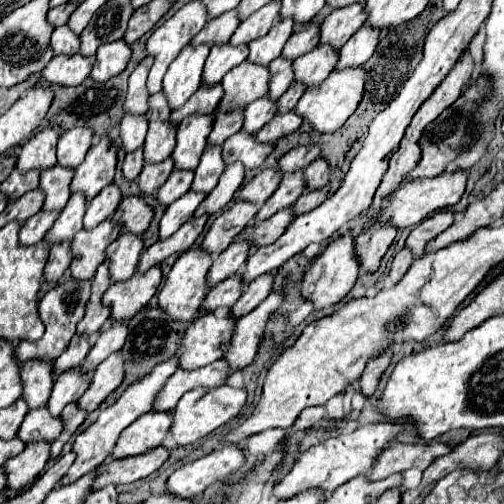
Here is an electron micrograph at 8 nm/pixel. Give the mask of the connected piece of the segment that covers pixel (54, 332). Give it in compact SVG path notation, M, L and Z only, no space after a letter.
M66 279L64 283L50 289L40 299L38 311L40 311L40 317L42 317L42 321L46 325L46 333L42 335L40 341L20 341L20 345L16 347L16 357L22 363L28 361L28 359L36 359L36 357L56 359L56 357L60 357L60 353L64 353L64 349L68 347L70 339L76 333L76 323L84 317L84 309L88 305L88 297L90 297L90 287L92 287L92 279L86 279L86 281Z

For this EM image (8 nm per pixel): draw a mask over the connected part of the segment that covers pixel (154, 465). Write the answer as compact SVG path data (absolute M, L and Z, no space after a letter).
M156 447L140 457L126 457L118 461L110 461L100 469L100 477L96 477L96 489L108 485L108 483L134 483L138 479L144 479L160 469L160 465L168 459L166 447Z

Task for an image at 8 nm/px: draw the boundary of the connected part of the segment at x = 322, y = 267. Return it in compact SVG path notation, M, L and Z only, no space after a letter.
M346 235L346 237L340 237L340 239L334 239L326 251L308 265L308 269L304 271L304 279L302 279L302 287L300 287L300 295L314 303L314 309L326 309L326 307L332 307L336 303L340 303L348 291L354 287L356 283L356 277L360 273L360 267L356 263L356 257L354 257L354 237Z

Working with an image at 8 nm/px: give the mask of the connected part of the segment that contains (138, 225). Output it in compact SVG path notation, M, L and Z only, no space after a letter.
M130 195L130 197L122 199L122 203L118 205L118 209L116 209L116 213L112 217L116 221L124 223L124 231L142 235L148 229L150 221L154 217L154 211L142 197Z

